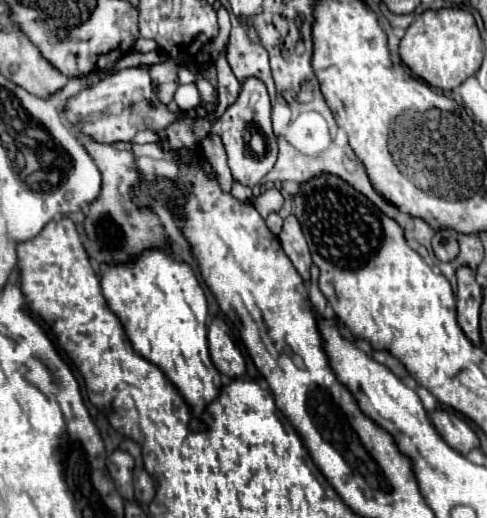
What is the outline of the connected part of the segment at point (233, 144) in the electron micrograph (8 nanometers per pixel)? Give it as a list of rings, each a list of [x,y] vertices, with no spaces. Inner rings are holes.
[[[248,78],[248,82],[242,84],[238,100],[214,122],[212,132],[222,138],[228,154],[228,166],[234,180],[238,180],[240,184],[252,188],[260,184],[260,180],[272,170],[278,156],[278,144],[272,134],[268,92],[258,78]]]

